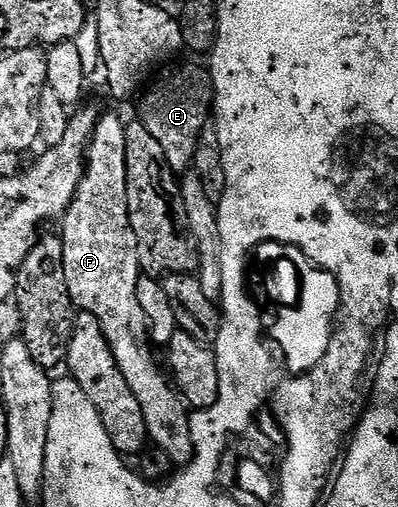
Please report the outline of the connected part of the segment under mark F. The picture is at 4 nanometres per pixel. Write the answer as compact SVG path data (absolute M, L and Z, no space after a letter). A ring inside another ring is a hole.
M103 113L99 118L99 122L95 124L95 133L91 137L91 143L87 146L87 156L85 158L85 168L83 170L83 178L75 192L75 198L71 206L67 208L67 214L61 219L61 236L63 238L63 250L65 251L65 283L69 283L69 295L71 301L75 304L76 310L93 315L97 319L97 323L101 327L101 331L105 335L105 339L109 343L109 347L113 351L113 357L117 359L117 365L121 367L121 375L125 375L125 383L129 383L129 391L133 391L137 403L141 403L141 415L145 419L145 427L147 428L147 436L150 444L156 449L165 451L165 455L169 455L172 466L179 465L190 466L195 461L195 439L196 434L193 432L193 418L191 419L188 406L185 404L182 396L177 392L176 386L172 384L163 374L161 366L155 362L156 350L153 348L153 342L149 335L149 327L145 319L145 311L141 311L141 303L137 303L137 283L141 276L139 268L139 260L137 259L137 235L133 235L133 227L129 223L129 203L127 202L127 164L125 163L125 135L127 134L127 125L115 113Z

